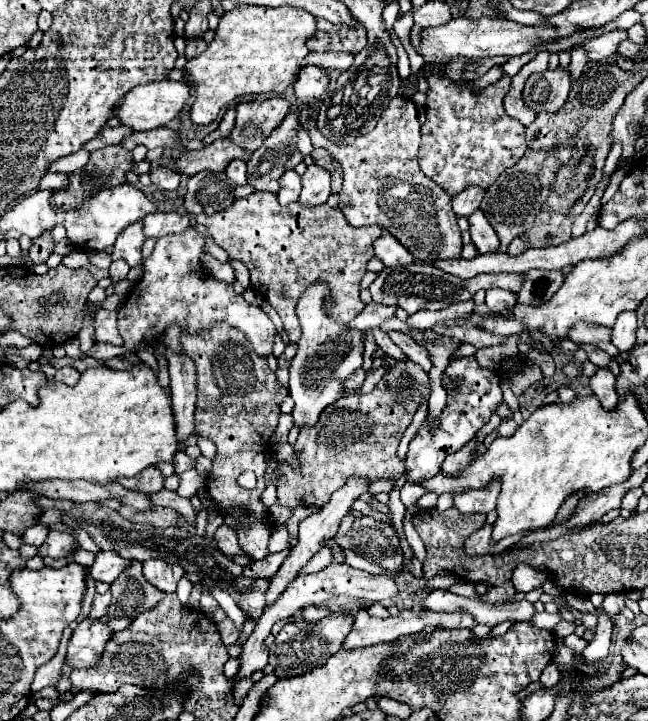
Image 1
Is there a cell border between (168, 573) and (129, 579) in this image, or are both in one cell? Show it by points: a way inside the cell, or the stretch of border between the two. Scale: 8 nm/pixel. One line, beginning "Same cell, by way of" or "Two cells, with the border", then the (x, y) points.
Two cells, with the border (143, 563), (144, 578), (146, 578), (146, 580), (150, 582), (152, 586), (155, 586), (156, 588), (158, 588), (158, 590), (161, 590), (164, 594)

